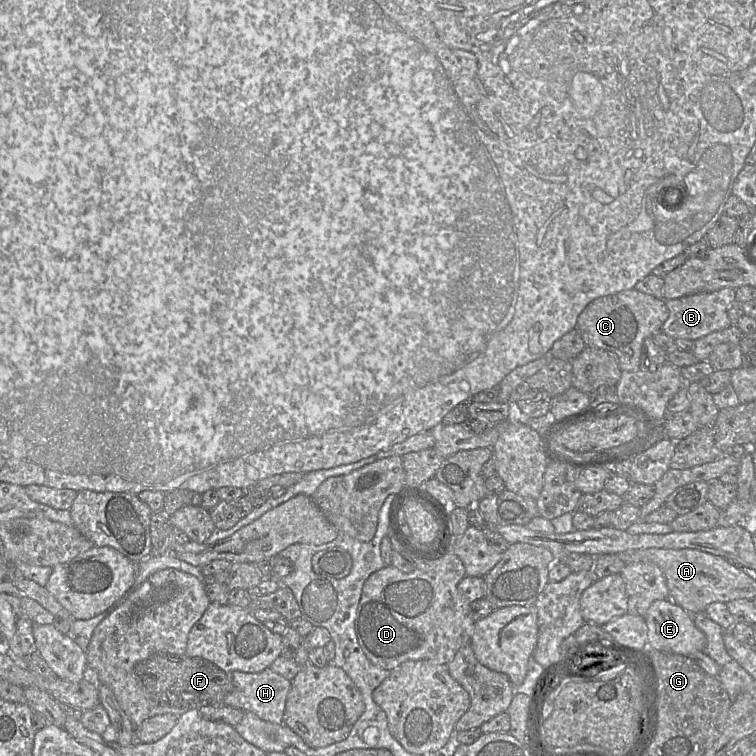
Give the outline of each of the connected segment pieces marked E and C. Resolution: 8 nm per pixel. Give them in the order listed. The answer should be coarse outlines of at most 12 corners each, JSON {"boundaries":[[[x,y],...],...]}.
{"boundaries":[[[670,598],[647,610],[647,649],[690,656],[706,637]],[[632,288],[590,302],[575,329],[586,347],[640,369],[664,299]]]}

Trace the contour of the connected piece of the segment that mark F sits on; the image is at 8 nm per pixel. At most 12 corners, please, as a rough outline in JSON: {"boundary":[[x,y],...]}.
{"boundary":[[156,652],[133,670],[153,707],[226,706],[230,673]]}

